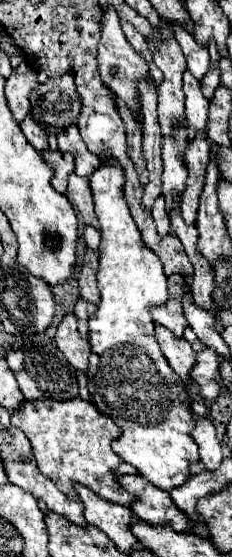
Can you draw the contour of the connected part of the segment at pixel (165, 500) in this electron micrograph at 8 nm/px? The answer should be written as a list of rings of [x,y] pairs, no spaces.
[[[120,475],[118,483],[122,489],[136,497],[136,501],[130,503],[130,509],[146,523],[168,525],[176,533],[184,533],[190,525],[190,519],[180,509],[176,509],[166,491],[154,489],[154,485],[146,485],[146,481],[142,481],[138,475]]]

